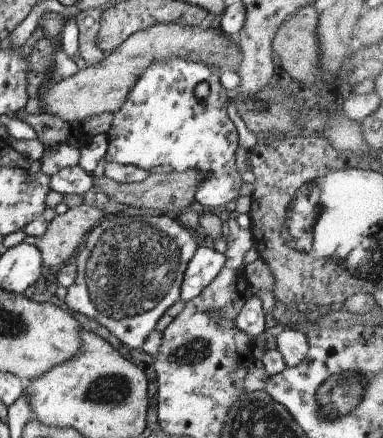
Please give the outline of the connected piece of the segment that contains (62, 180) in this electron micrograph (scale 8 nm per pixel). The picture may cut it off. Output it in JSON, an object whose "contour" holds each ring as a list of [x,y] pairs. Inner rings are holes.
{"contour":[[[80,165],[61,168],[50,177],[50,188],[63,195],[83,196],[93,189],[93,175],[88,174]]]}

